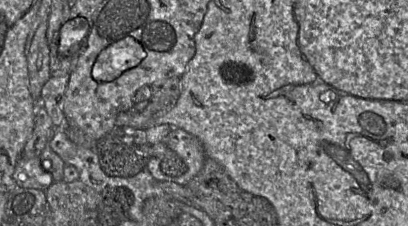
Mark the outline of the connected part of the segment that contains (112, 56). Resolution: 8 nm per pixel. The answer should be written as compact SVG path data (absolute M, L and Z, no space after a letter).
M124 37L100 52L92 68L92 77L98 82L112 81L140 64L145 56L146 52L137 40Z

